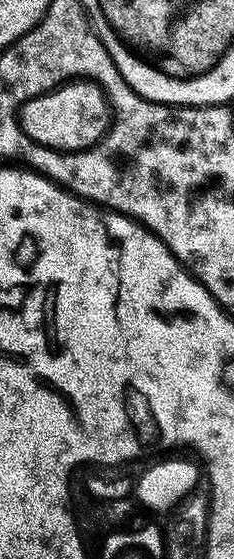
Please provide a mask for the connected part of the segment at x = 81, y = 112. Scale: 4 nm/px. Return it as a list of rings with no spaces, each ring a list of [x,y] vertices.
[[[75,79],[43,92],[22,104],[17,116],[22,131],[33,142],[61,151],[81,151],[104,138],[113,122],[110,104],[99,84]]]

